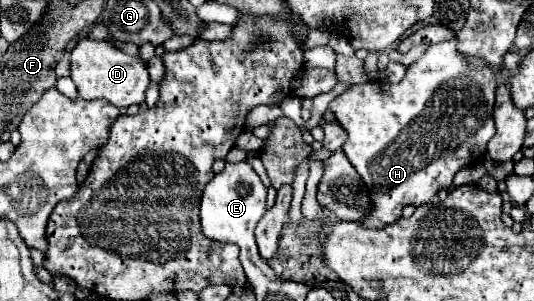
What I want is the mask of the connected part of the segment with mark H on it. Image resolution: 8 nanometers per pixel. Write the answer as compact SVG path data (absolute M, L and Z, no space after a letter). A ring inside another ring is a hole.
M456 38L448 42L440 42L436 46L430 46L428 52L414 64L408 66L406 76L398 84L390 82L368 82L360 86L352 86L342 96L334 98L328 106L328 110L336 116L336 120L348 130L344 130L336 120L320 118L320 128L324 130L324 148L330 152L336 152L344 144L344 154L350 160L350 164L358 170L358 174L364 178L366 186L372 194L374 210L364 220L364 226L380 228L384 224L394 222L400 218L400 212L406 204L426 204L430 202L438 190L446 188L450 190L454 174L474 164L484 152L494 136L494 120L492 120L492 108L494 108L494 94L500 84L510 82L514 74L510 74L506 68L488 66L488 62L480 58L462 56L456 48Z

